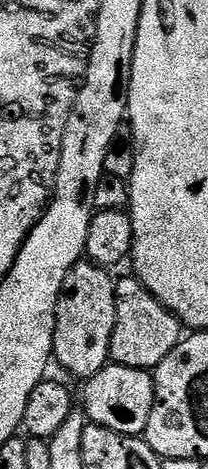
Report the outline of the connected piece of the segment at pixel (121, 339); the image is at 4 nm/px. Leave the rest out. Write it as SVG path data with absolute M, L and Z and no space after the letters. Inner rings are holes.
M136 276L128 277L118 277L115 282L115 332L111 332L109 356L112 365L152 372L180 344L183 327L179 319L159 304L157 297Z

